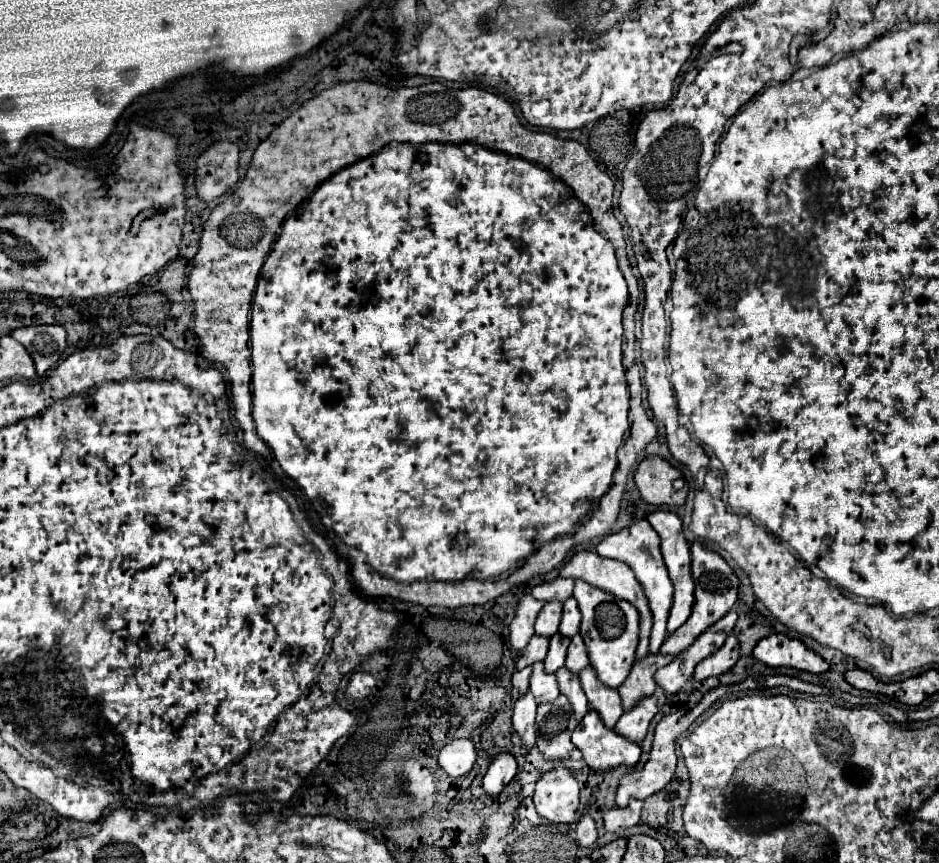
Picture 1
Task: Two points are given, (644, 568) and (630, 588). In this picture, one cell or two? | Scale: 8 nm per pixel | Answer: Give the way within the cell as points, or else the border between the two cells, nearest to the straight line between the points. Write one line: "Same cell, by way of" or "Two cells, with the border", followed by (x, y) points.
Two cells, with the border (595, 549), (599, 556), (624, 562), (635, 573), (635, 578), (643, 587), (643, 592), (647, 597), (648, 605), (652, 612), (650, 639)

